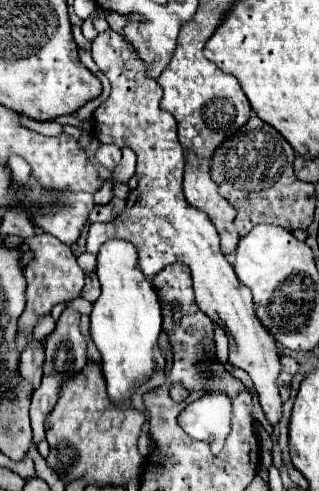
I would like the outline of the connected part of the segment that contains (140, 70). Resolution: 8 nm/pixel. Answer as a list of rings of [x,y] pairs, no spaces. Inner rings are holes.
[[[100,33],[92,41],[92,57],[112,85],[110,97],[94,111],[94,133],[100,143],[112,143],[120,149],[128,147],[136,153],[138,187],[128,197],[126,209],[114,221],[90,225],[88,251],[98,253],[100,245],[108,239],[130,241],[138,251],[138,265],[148,279],[152,279],[168,263],[188,265],[192,271],[198,307],[226,331],[230,339],[228,361],[252,377],[266,419],[274,425],[282,415],[282,401],[276,383],[280,373],[276,341],[258,321],[250,289],[238,281],[232,265],[222,255],[216,227],[206,213],[202,213],[202,209],[194,209],[184,201],[184,153],[176,137],[176,119],[160,109],[162,87],[156,79],[148,77],[144,61],[134,53],[122,33]]]

